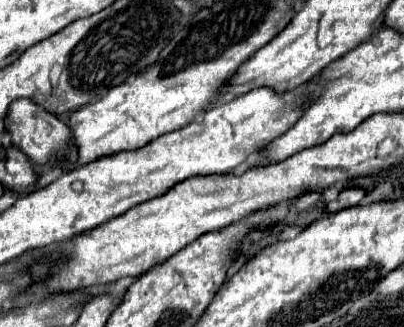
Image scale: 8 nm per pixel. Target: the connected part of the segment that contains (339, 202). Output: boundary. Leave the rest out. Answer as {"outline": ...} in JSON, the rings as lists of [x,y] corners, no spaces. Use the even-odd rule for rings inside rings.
{"outline":[[[347,187],[347,189],[343,189],[343,191],[339,193],[339,197],[337,197],[335,201],[327,203],[327,211],[329,211],[329,213],[337,213],[337,211],[341,211],[341,209],[355,207],[355,205],[359,205],[359,201],[363,199],[363,195],[365,195],[363,189],[359,189],[359,187]]]}

